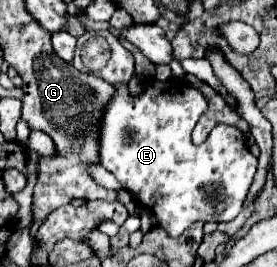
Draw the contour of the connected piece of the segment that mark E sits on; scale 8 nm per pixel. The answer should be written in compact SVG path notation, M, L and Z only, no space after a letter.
M152 82L138 98L128 94L126 84L116 84L116 96L104 110L100 130L100 162L110 170L118 182L122 182L136 202L142 202L160 220L160 226L172 236L180 236L194 222L230 222L240 210L248 194L256 172L256 156L248 154L244 134L236 127L218 124L204 141L196 146L190 134L206 108L198 108L198 90L192 88L192 96L172 94L170 82Z

